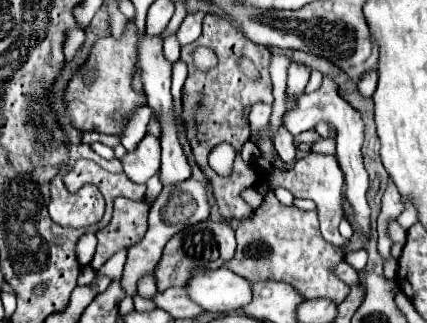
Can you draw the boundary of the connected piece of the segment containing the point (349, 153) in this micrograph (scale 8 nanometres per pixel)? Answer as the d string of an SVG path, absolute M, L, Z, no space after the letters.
M324 77L320 89L312 91L312 93L304 93L298 99L298 107L294 111L288 113L288 117L284 119L284 125L288 127L288 131L292 135L298 135L302 131L312 129L312 125L318 123L330 123L336 127L338 137L336 137L336 157L338 159L342 171L344 171L344 185L346 185L346 201L352 207L352 215L348 217L348 223L352 225L354 231L360 231L366 239L364 239L364 249L368 247L368 239L370 239L370 207L366 201L366 191L368 191L368 173L364 169L364 161L362 161L362 141L364 141L364 121L362 115L340 97L338 93L338 85L334 83L332 77Z

